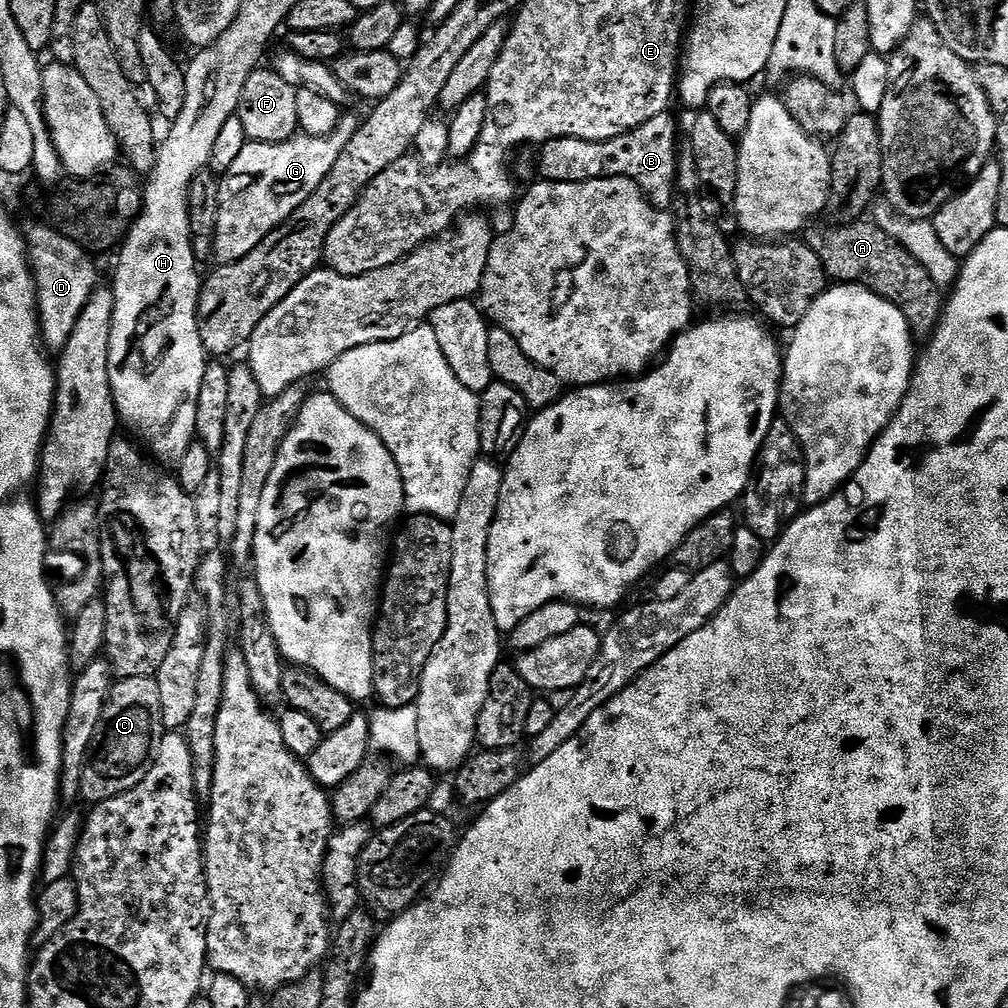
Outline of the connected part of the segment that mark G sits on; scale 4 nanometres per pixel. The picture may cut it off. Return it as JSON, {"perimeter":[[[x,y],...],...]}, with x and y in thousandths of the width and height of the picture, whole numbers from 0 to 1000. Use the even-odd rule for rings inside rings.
{"perimeter":[[[338,114],[335,125],[327,135],[303,135],[295,133],[284,141],[255,143],[246,141],[226,171],[217,180],[216,216],[210,248],[218,262],[231,262],[236,256],[244,256],[260,236],[264,236],[277,224],[315,185],[319,177],[331,169],[335,153],[343,149],[343,141],[351,137],[359,119],[355,114]]]}

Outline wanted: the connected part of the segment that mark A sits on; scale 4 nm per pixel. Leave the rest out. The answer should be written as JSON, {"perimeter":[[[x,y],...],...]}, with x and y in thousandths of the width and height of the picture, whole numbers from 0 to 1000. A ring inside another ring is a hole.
{"perimeter":[[[857,216],[829,224],[833,226],[809,225],[801,227],[800,240],[808,248],[808,252],[812,252],[822,279],[853,282],[863,287],[895,308],[901,324],[910,334],[924,334],[933,318],[935,287],[927,280],[927,276],[923,276],[923,272],[919,272],[919,268],[909,259],[907,252],[903,252],[903,248],[883,236],[883,232],[879,232],[867,220]]]}

